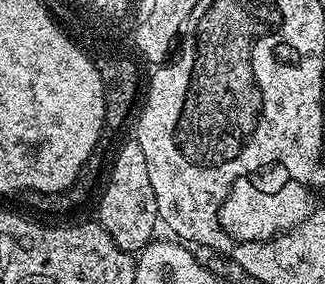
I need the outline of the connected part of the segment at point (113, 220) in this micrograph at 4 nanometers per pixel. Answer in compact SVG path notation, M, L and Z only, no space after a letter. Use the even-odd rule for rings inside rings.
M136 138L116 148L117 156L113 159L113 168L108 168L105 192L101 195L101 204L97 207L96 218L101 228L109 233L111 241L119 245L119 249L130 253L140 252L146 243L154 238L153 230L159 227L157 206L155 205L155 189L151 189L151 176L147 173L147 161L143 157L143 149L139 149Z

